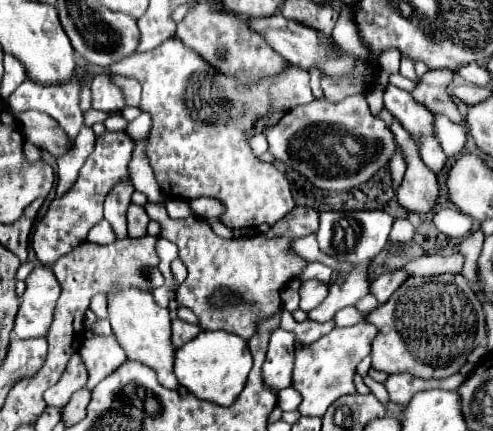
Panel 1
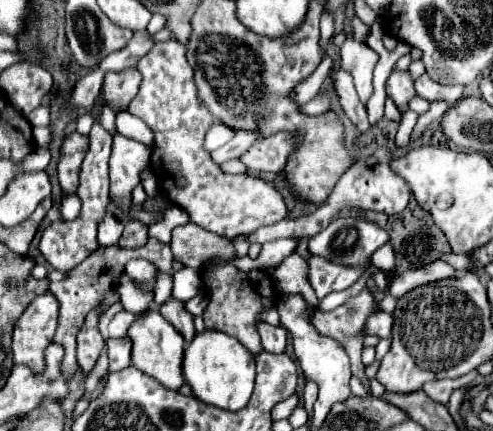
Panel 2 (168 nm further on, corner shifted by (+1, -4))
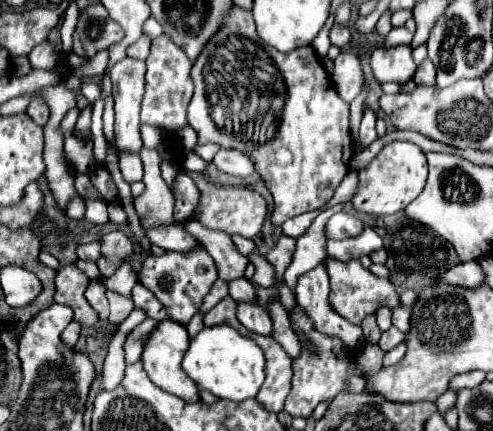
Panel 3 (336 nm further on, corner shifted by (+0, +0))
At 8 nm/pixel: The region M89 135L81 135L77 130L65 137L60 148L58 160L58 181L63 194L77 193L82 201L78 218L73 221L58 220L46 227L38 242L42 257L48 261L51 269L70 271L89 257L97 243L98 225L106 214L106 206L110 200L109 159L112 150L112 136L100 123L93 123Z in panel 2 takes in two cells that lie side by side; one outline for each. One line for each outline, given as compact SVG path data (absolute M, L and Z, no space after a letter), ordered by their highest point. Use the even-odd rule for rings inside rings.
M93 123L88 137L90 140L89 150L82 161L80 171L80 182L78 184L78 197L82 201L82 208L78 218L73 221L58 220L46 227L38 242L38 248L42 257L48 261L51 269L70 271L89 257L95 249L99 248L97 243L98 225L106 214L106 206L110 200L110 174L109 159L112 150L112 136L100 123Z
M77 130L67 135L60 148L58 160L58 181L63 194L78 192L82 161L89 150L90 140L87 135L81 135Z

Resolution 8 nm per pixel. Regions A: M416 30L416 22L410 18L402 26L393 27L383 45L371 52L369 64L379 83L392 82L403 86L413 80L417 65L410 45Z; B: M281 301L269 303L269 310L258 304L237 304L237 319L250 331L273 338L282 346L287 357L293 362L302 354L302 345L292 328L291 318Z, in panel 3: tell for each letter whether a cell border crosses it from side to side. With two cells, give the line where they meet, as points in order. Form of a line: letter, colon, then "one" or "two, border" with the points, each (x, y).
A: two, border (382, 45), (392, 47), (407, 44), (409, 46)
B: two, border (269, 310), (268, 313), (272, 319), (273, 335)

